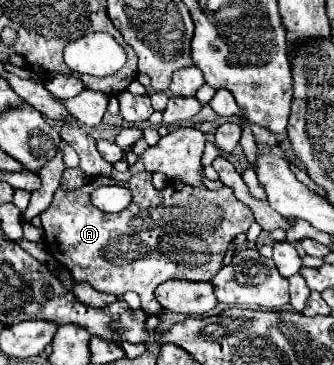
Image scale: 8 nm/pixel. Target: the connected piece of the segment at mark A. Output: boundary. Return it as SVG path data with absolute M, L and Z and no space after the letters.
M143 173L143 197L137 205L137 199L131 199L127 209L103 213L93 207L89 195L93 189L113 183L99 177L73 191L57 189L49 209L41 213L45 243L75 281L87 281L93 289L117 297L135 291L147 315L163 311L153 295L163 281L211 281L221 269L221 259L231 239L245 233L253 223L251 209L239 203L229 187L209 191L207 187L189 187L175 181L157 191L151 185L149 173Z

